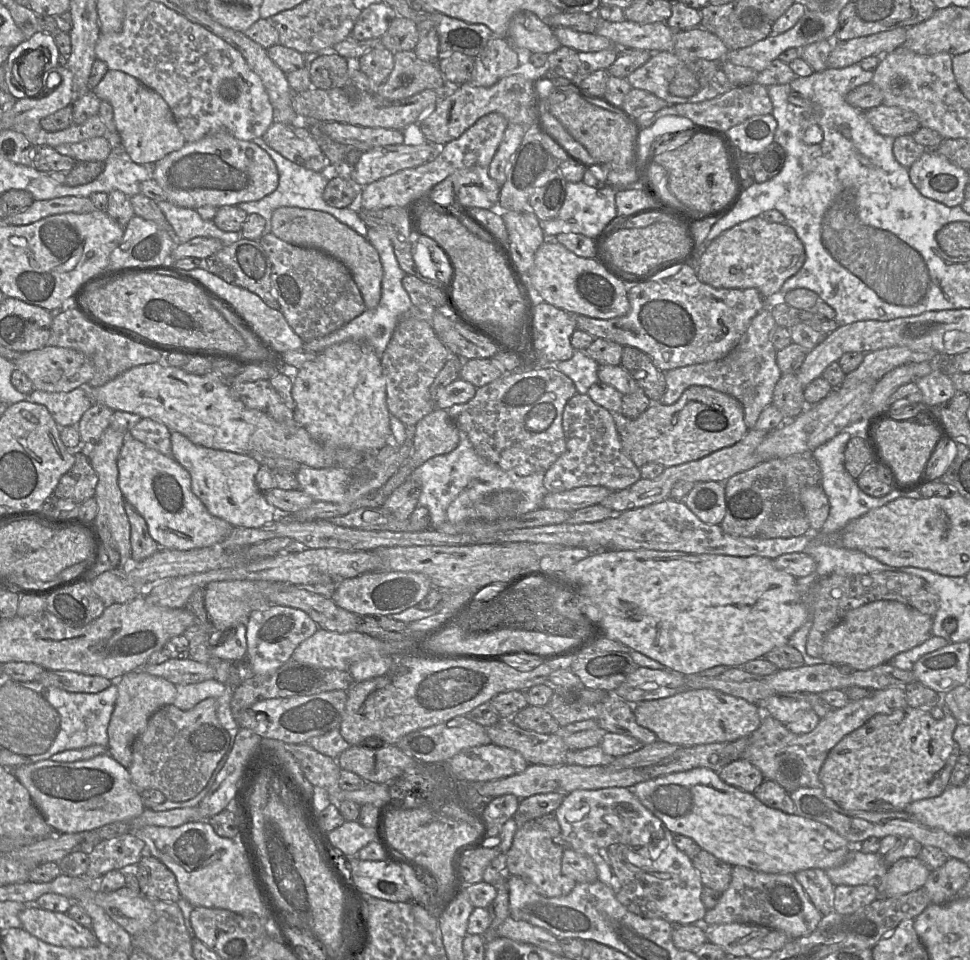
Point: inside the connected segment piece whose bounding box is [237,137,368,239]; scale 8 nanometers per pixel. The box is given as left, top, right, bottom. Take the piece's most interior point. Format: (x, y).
(300, 187)

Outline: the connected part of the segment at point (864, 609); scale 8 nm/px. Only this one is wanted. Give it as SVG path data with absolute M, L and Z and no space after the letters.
M879 600L849 611L826 635L821 659L826 664L849 665L864 671L889 661L932 636L933 617L898 601Z

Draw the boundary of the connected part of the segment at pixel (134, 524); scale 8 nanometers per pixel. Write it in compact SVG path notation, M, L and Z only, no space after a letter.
M125 500L124 509L130 523L131 558L133 564L154 554L160 546L151 537L144 518Z

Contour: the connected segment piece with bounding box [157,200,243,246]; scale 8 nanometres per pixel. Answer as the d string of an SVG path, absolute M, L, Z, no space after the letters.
M167 200L157 202L157 205L175 231L176 244L195 237L211 237L228 246L243 238L241 231L225 232L213 220L203 220L196 209L180 207Z

